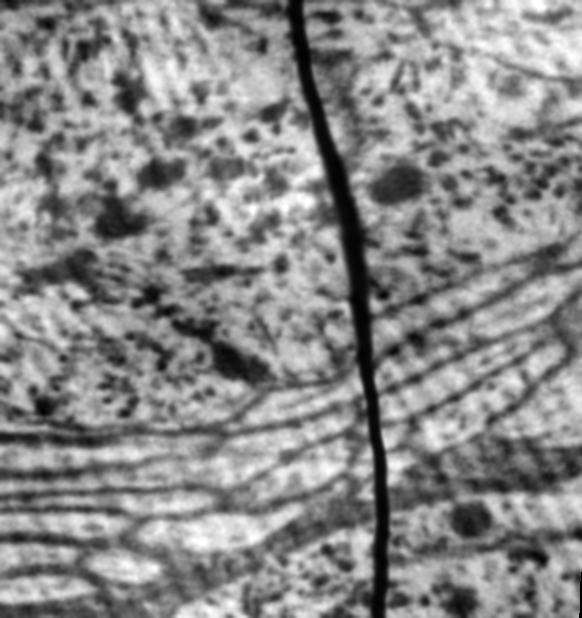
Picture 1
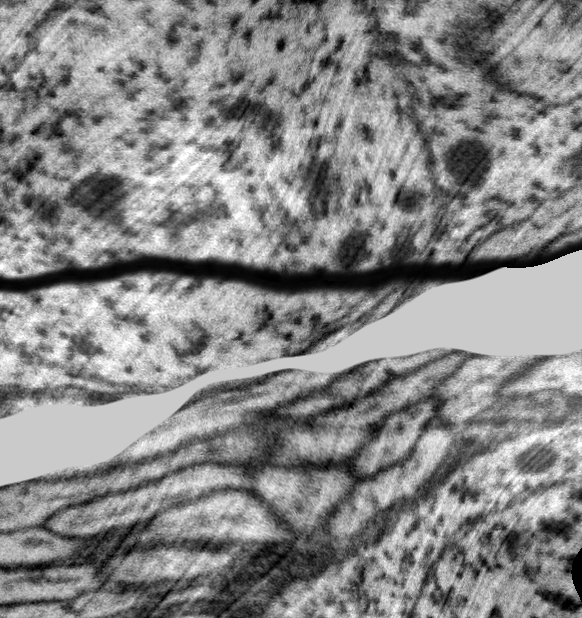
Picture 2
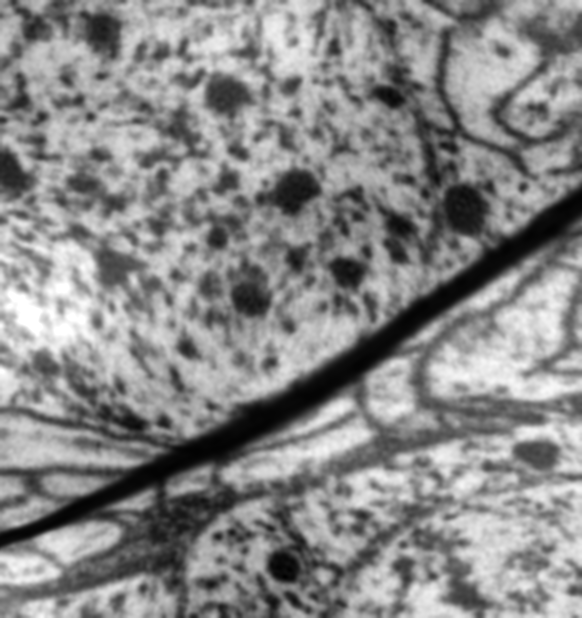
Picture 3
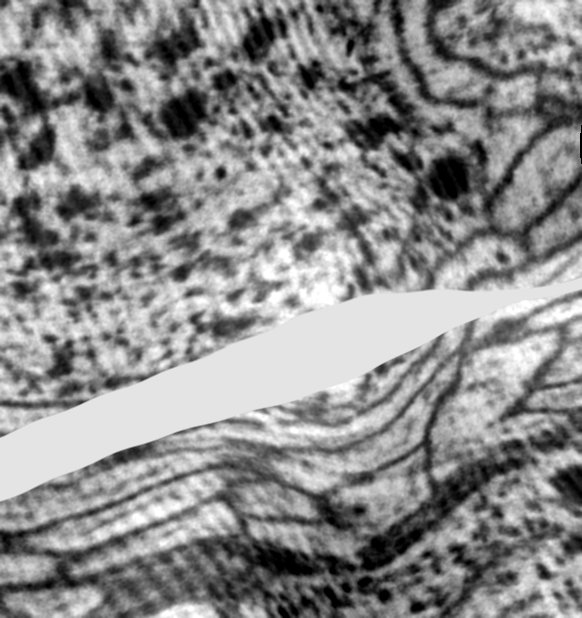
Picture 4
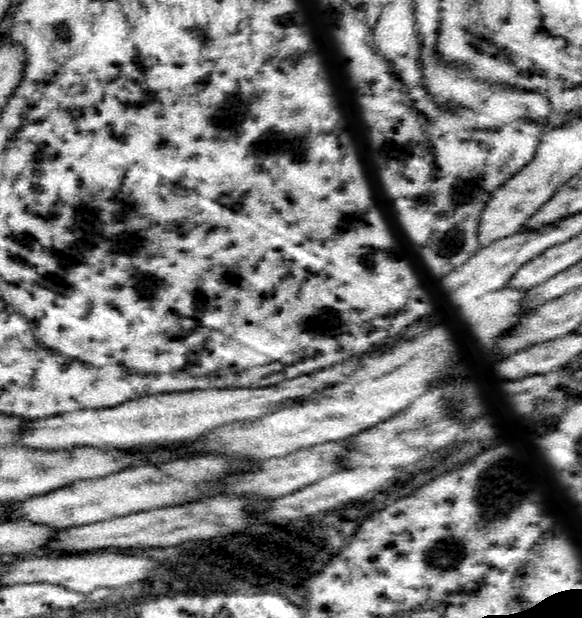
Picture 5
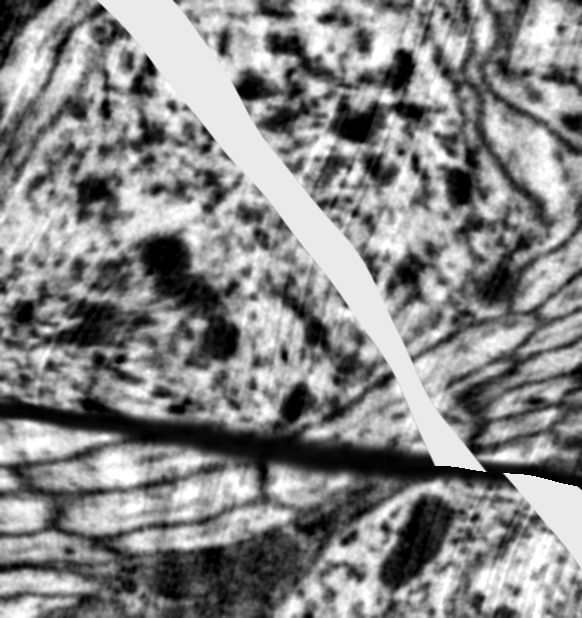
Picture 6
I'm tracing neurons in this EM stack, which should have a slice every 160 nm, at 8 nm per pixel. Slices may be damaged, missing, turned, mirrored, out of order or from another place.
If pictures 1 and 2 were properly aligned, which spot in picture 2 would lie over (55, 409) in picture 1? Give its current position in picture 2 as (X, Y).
(87, 362)

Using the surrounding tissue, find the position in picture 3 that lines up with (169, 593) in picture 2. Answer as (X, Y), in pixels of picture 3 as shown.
(111, 555)

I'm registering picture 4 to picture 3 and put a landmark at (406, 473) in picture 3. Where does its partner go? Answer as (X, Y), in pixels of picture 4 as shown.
(463, 523)

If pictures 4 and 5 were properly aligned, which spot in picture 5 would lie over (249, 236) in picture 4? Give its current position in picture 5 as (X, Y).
(296, 239)

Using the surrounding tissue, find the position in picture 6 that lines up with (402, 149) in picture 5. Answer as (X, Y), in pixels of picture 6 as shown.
(465, 174)

